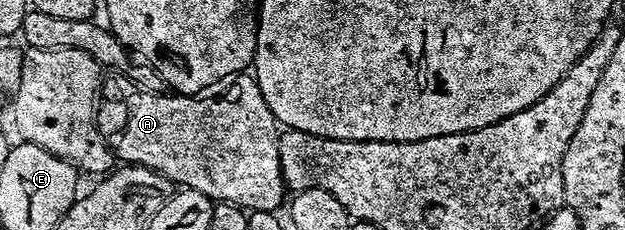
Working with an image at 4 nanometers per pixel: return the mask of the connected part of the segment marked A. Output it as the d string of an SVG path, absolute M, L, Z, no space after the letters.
M126 74L113 75L106 75L101 81L97 128L118 161L142 164L144 168L163 174L182 189L190 188L208 200L235 204L249 212L277 212L280 204L282 207L286 203L287 189L281 179L279 162L279 125L252 75L238 75L228 85L230 88L214 100L209 94L183 96L164 91L149 92Z

